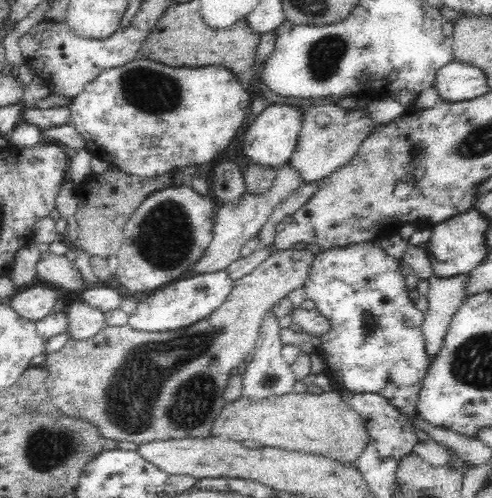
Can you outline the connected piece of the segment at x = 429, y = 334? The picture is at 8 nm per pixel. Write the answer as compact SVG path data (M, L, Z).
M468 273L458 276L440 278L436 275L428 279L428 312L425 314L422 334L428 358L431 361L442 348L444 336L448 332L454 314L466 299Z

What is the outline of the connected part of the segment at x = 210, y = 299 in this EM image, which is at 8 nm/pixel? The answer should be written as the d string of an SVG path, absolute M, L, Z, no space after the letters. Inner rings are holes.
M226 269L218 272L200 273L196 276L180 278L142 297L138 297L138 307L130 315L128 325L137 331L173 331L186 328L207 318L220 308L232 292L234 282Z

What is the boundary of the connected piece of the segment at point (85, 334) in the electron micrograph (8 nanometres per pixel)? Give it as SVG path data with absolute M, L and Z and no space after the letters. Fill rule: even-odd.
M72 302L66 306L68 334L76 340L88 340L100 329L105 328L106 319L99 309L94 309L86 302Z

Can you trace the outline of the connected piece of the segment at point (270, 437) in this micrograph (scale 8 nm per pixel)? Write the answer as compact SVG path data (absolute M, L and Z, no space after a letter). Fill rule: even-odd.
M338 390L323 391L321 394L292 391L253 403L246 397L238 397L224 405L212 424L211 436L239 443L242 440L256 440L262 447L284 448L350 464L362 456L369 441L363 418L342 400Z

